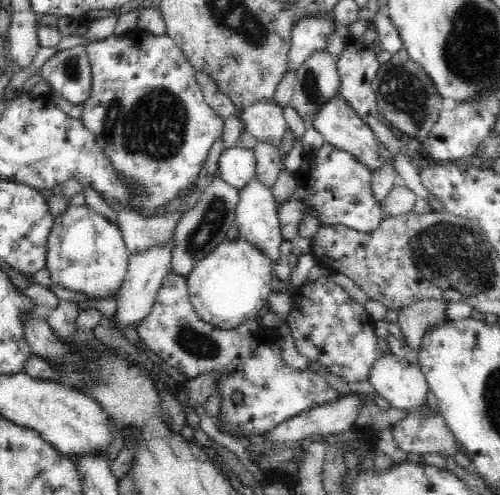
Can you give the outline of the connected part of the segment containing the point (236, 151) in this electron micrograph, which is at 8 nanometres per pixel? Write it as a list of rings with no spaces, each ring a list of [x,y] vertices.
[[[239,145],[224,149],[218,161],[218,171],[228,185],[240,191],[256,176],[254,149],[242,148]]]

